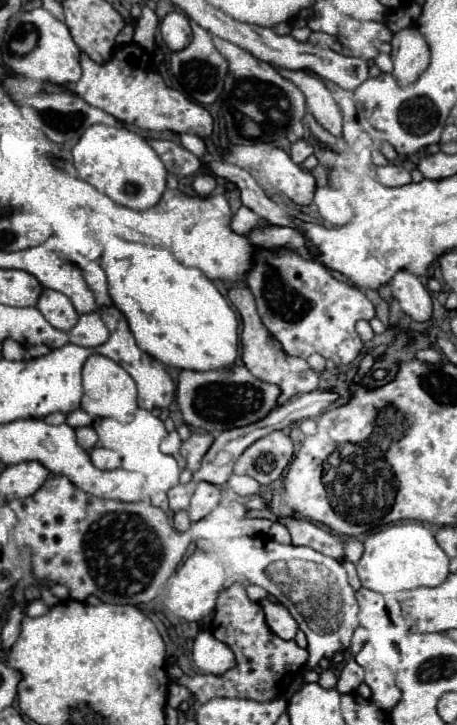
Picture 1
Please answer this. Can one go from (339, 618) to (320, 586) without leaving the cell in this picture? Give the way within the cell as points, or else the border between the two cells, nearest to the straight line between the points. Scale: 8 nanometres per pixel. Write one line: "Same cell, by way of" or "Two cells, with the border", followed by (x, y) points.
Same cell, by way of (333, 599)

